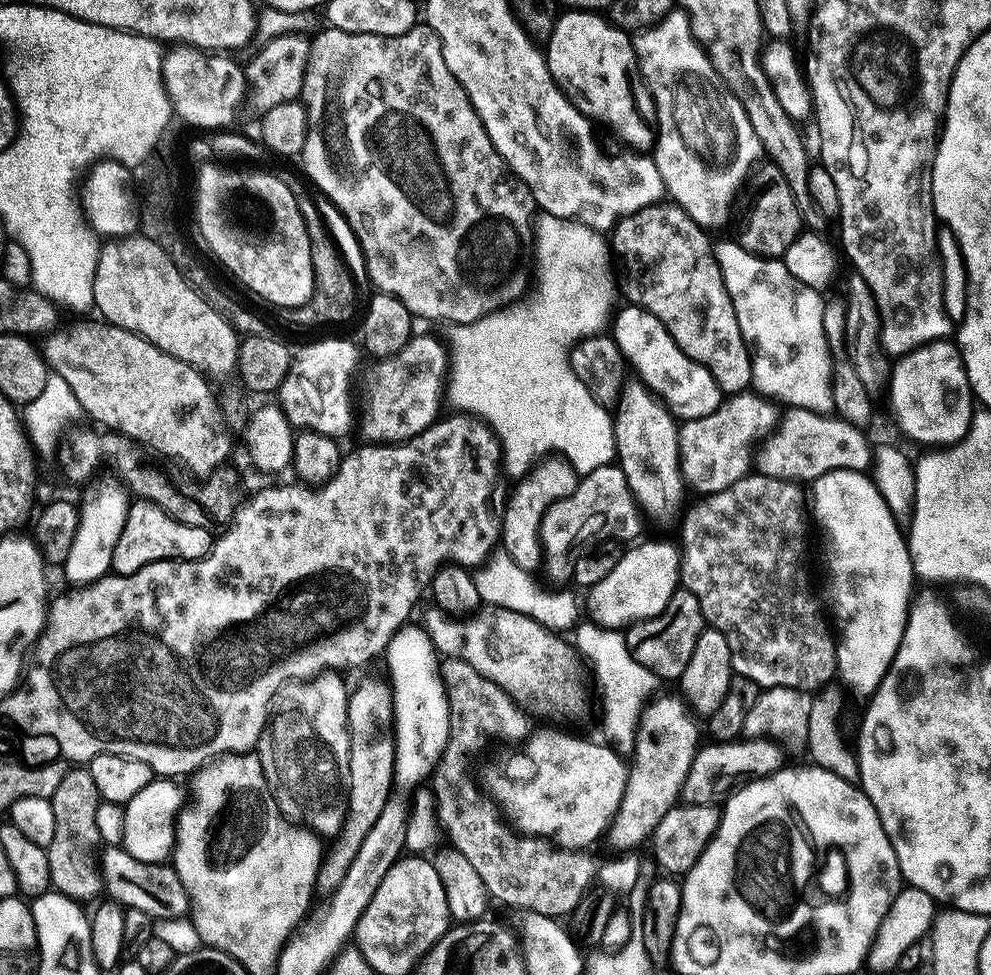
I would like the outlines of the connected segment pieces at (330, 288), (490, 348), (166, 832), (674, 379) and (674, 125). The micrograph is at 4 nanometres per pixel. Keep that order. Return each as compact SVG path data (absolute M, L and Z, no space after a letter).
M288 168L279 169L278 175L281 180L288 181L290 194L296 196L298 210L302 210L302 222L306 222L306 234L310 234L310 262L314 270L312 297L302 306L291 309L287 313L288 320L292 324L340 324L343 320L350 319L352 311L356 308L356 284L352 281L352 272L344 265L344 260L340 257L340 252L336 249L336 244L332 241L315 202L312 201L313 193L309 185L299 175L292 176Z
M540 214L540 217L536 220L536 228L534 224L534 272L538 280L540 276L540 293L537 294L532 308L530 305L524 304L525 302L509 304L508 307L502 308L498 312L492 312L489 316L482 317L481 320L475 320L469 324L457 324L451 329L450 375L446 380L447 399L452 399L452 404L456 407L453 409L459 410L464 414L479 416L496 433L496 438L499 440L502 449L502 462L506 467L507 475L509 472L510 475L516 476L515 478L523 477L537 461L547 457L549 454L555 454L557 457L563 458L567 463L571 464L573 471L577 474L593 472L596 468L600 468L604 464L613 463L616 460L616 435L612 429L614 420L610 415L609 409L605 405L599 404L592 397L590 390L586 390L584 383L577 378L572 367L568 365L568 354L574 337L577 334L599 333L603 329L600 327L604 324L604 315L608 312L607 306L596 297L596 292L592 289L592 286L594 287L594 280L590 272L588 276L588 255L595 250L596 239L598 239L597 233L580 223L579 220L564 220L560 216Z
M154 778L130 802L124 805L124 838L122 847L138 862L165 863L176 847L176 825L185 807L184 792L172 778Z
M624 306L612 324L610 335L620 347L621 355L638 368L637 375L652 388L673 417L681 421L697 420L720 407L722 393L710 370L688 357L654 314L644 308Z
M673 10L652 27L639 29L632 36L632 49L636 52L640 77L656 104L654 124L658 131L654 136L654 159L658 174L662 174L664 191L669 197L673 196L671 199L675 206L701 228L720 228L728 220L728 211L732 208L732 199L740 184L742 188L750 171L761 159L758 134L754 134L754 126L750 126L750 118L746 118L742 102L734 98L707 52L694 38L688 16L683 10Z

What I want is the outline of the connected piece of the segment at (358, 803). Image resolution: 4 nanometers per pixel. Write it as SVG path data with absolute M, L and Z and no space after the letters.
M368 676L348 698L349 770L347 812L336 842L316 871L316 888L331 893L346 878L347 868L362 846L363 839L378 820L393 787L395 738L393 736L392 689L387 679Z

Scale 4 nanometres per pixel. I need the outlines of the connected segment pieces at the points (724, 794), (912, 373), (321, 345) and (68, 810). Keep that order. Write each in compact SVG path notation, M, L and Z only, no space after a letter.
M741 738L731 742L706 744L690 762L690 770L684 779L683 803L719 805L733 792L745 788L751 781L773 776L786 764L784 752L780 749L783 747L772 738Z
M951 339L935 340L899 357L892 364L886 393L896 424L912 440L926 446L959 444L968 433L974 411L968 372L960 361L960 349Z
M316 340L313 344L308 344L304 349L299 353L298 351L293 355L292 365L288 368L288 373L286 374L286 378L280 384L278 389L278 405L281 411L284 412L285 418L292 425L293 429L296 430L313 430L315 432L321 432L322 434L326 434L327 436L331 436L333 438L341 438L340 436L344 436L347 434L351 428L354 428L354 420L352 424L352 375L356 372L356 367L360 364L360 352L361 349L358 347L352 340Z
M84 766L73 767L66 774L66 778L62 778L58 790L54 790L51 798L54 836L46 848L50 862L50 884L55 891L77 902L92 900L99 892L105 891L104 878L100 870L101 857L98 855L102 841L96 821L101 802L94 780L90 778L88 769Z

